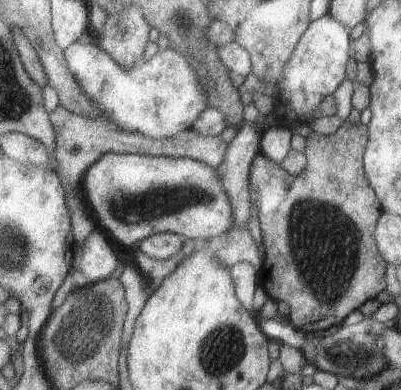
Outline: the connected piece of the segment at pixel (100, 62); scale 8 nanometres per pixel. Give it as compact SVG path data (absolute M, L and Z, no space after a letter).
M76 42L66 53L72 71L90 99L126 131L138 131L154 139L170 139L192 129L209 109L198 69L171 43L168 49L161 49L152 59L144 58L132 69L122 67L99 43Z

